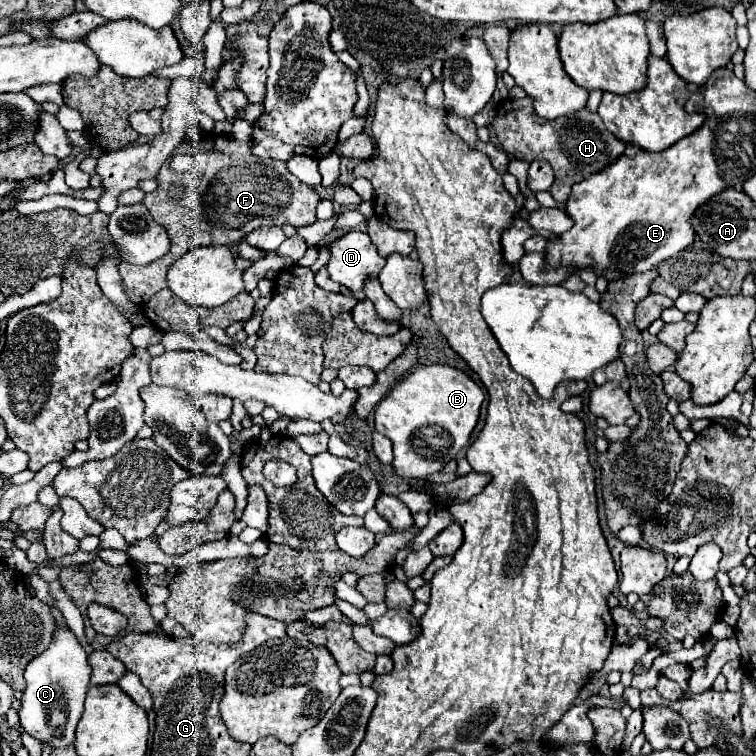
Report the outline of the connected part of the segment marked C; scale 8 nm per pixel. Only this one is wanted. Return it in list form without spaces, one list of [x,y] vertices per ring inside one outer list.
[[[55,626],[47,650],[25,666],[25,690],[19,708],[21,728],[39,742],[49,742],[53,748],[71,746],[75,742],[75,726],[83,714],[89,678],[91,666],[81,642],[69,628]]]

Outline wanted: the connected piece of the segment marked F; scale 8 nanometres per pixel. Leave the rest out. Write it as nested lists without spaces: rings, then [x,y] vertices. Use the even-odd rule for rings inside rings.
[[[209,134],[209,138],[189,140],[185,146],[179,144],[173,150],[175,154],[195,152],[193,168],[185,174],[177,174],[169,168],[169,160],[161,166],[157,174],[157,190],[145,194],[143,204],[147,206],[149,214],[159,222],[171,240],[171,250],[147,264],[135,266],[129,262],[121,262],[121,276],[127,298],[135,304],[147,304],[151,296],[159,290],[167,288],[167,270],[169,266],[181,258],[187,250],[211,244],[227,244],[233,246],[243,240],[251,230],[259,226],[285,226],[291,224],[295,228],[309,226],[315,222],[315,208],[319,204],[319,194],[309,188],[307,184],[299,182],[279,160],[261,160],[249,152],[249,142],[241,142],[231,134]],[[179,184],[187,186],[191,192],[185,198],[175,200],[169,198],[169,186]]]

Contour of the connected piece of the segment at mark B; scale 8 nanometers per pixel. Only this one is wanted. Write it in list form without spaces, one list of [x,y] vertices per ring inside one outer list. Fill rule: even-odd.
[[[421,366],[393,386],[375,406],[375,428],[393,442],[393,468],[399,478],[421,480],[439,472],[469,442],[477,426],[483,390],[461,370],[451,366]]]

